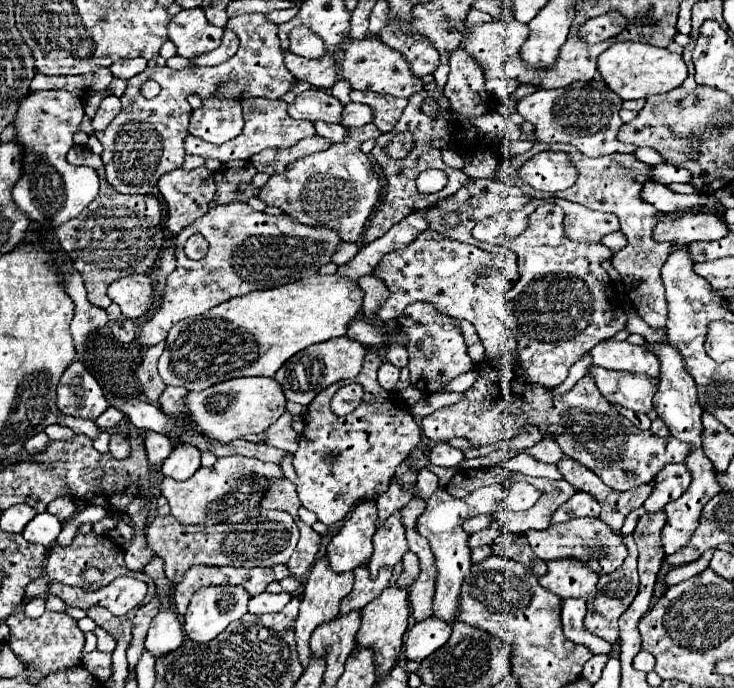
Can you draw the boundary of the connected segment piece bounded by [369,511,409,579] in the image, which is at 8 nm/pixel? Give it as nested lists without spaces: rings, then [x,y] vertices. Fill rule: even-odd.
[[[395,511],[393,517],[389,517],[381,529],[377,529],[373,537],[373,547],[375,549],[369,561],[371,579],[377,577],[381,567],[387,567],[387,569],[395,567],[403,559],[403,555],[409,551],[399,511]]]

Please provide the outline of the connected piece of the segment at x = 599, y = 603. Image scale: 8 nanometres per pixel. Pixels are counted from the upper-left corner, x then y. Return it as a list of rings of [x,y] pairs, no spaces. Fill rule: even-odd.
[[[631,535],[625,537],[625,543],[629,547],[627,549],[629,555],[625,557],[623,565],[615,573],[609,573],[607,577],[599,577],[597,595],[593,601],[587,603],[587,615],[585,615],[585,629],[597,637],[609,641],[609,643],[617,643],[617,639],[619,639],[617,619],[621,617],[623,611],[627,611],[627,607],[631,605],[631,601],[637,595],[637,545],[635,545]]]

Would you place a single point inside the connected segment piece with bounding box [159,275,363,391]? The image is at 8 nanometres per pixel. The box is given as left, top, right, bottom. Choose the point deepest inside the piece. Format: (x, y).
(255, 334)

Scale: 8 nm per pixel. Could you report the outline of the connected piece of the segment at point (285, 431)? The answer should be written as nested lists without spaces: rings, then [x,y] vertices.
[[[283,413],[281,419],[271,425],[265,433],[267,433],[267,443],[273,445],[273,447],[279,447],[283,451],[289,451],[289,453],[295,453],[297,449],[297,433],[291,429],[291,413]]]

